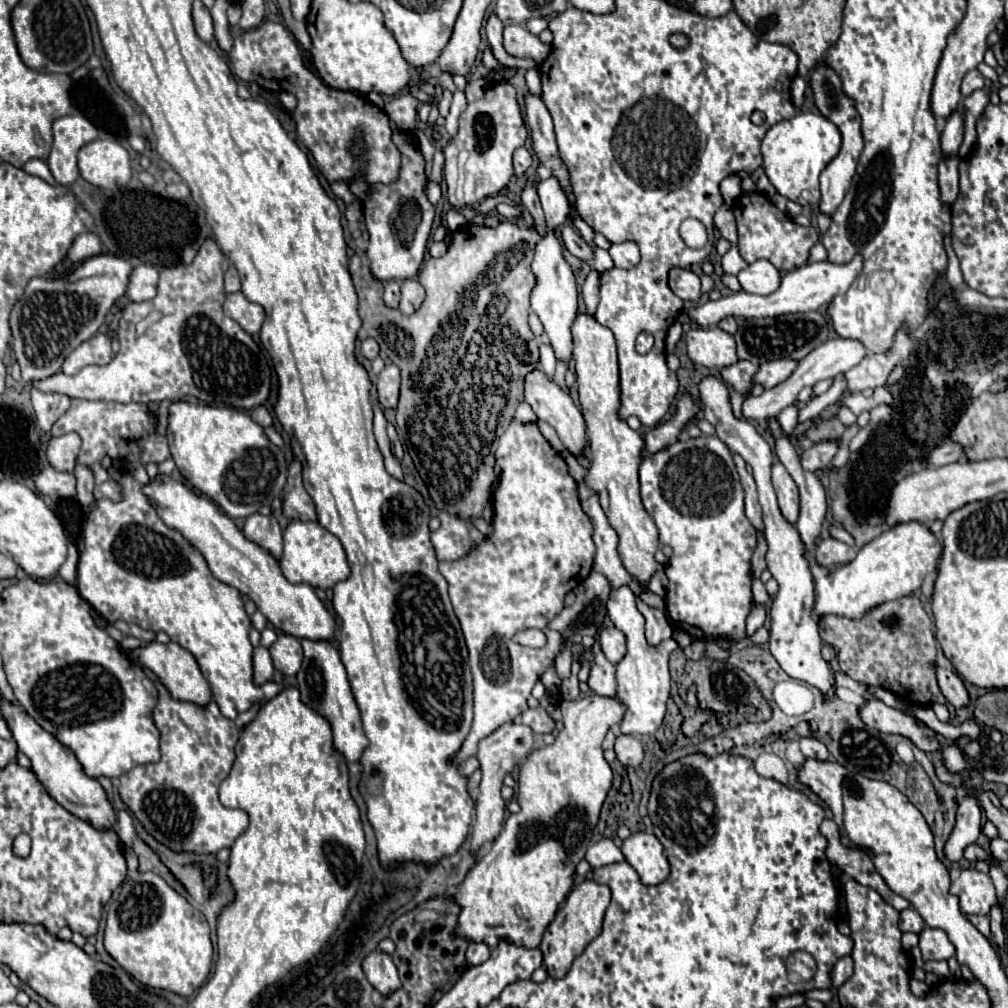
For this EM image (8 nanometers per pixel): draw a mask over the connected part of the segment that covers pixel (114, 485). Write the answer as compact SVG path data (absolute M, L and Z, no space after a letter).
M108 480L108 482L104 482L104 484L100 484L100 486L94 488L94 498L96 498L96 500L100 500L100 498L118 500L120 496L122 496L122 494L120 494L120 486L118 486L118 482L114 482L114 480Z

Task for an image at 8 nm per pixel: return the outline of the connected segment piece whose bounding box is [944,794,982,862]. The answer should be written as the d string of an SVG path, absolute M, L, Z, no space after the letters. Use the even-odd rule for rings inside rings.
M968 794L960 804L958 804L958 814L956 814L956 826L954 826L954 832L950 834L946 846L944 846L944 852L948 856L948 860L956 862L962 858L962 852L968 844L976 842L978 834L980 834L980 828L982 828L982 822L980 822L980 804L978 804L978 798Z

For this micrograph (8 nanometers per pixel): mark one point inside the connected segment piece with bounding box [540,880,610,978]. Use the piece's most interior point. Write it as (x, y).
(579, 921)

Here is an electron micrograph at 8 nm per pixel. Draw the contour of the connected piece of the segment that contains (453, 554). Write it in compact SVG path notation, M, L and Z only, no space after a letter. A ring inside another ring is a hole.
M440 512L438 518L440 518L440 528L430 534L436 558L442 562L466 556L474 546L468 534L468 524L446 512Z

